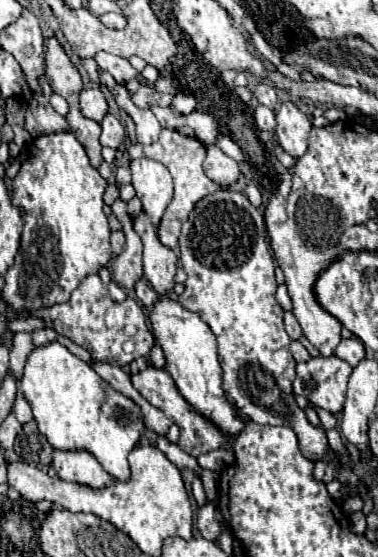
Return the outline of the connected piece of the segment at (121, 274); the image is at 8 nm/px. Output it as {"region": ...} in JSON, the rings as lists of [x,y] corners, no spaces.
{"region":[[[122,198],[114,200],[112,212],[122,222],[124,234],[126,234],[124,250],[112,262],[112,278],[118,282],[118,286],[122,286],[126,290],[134,290],[136,282],[142,278],[142,240],[132,230],[132,220],[128,216],[128,208]]]}

